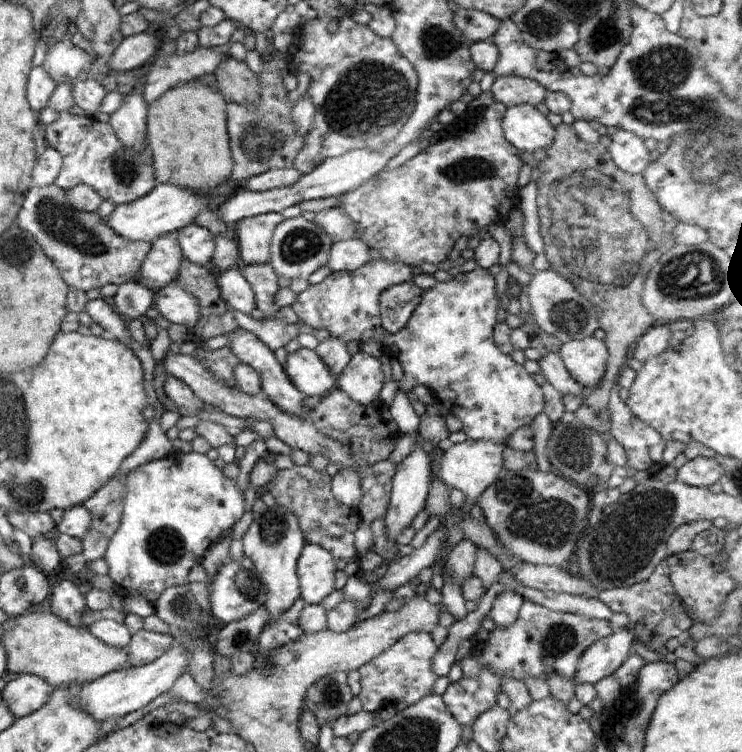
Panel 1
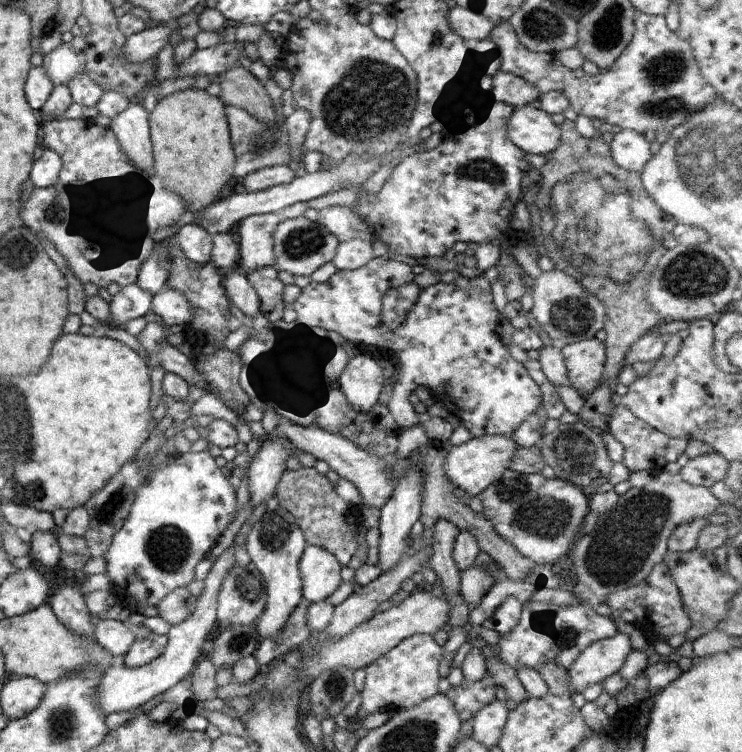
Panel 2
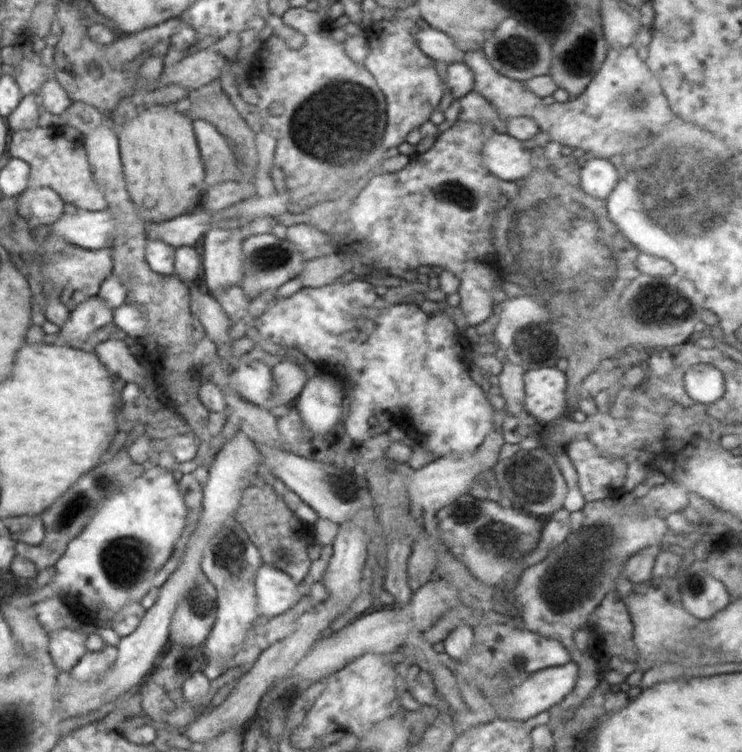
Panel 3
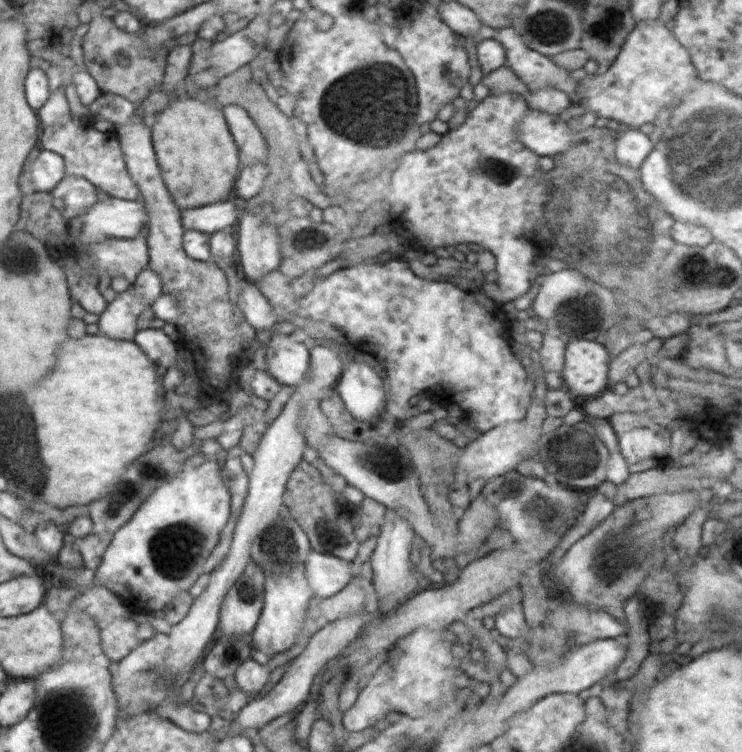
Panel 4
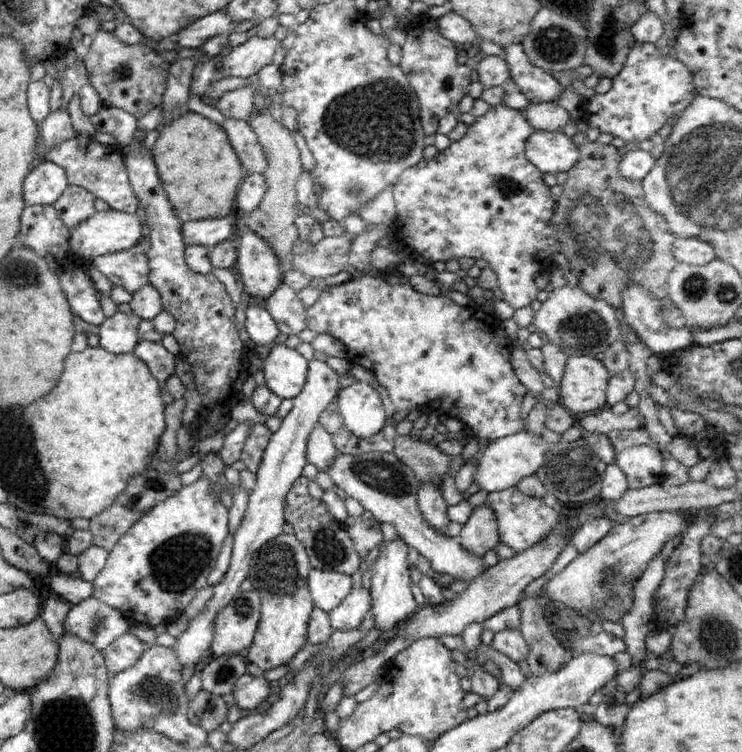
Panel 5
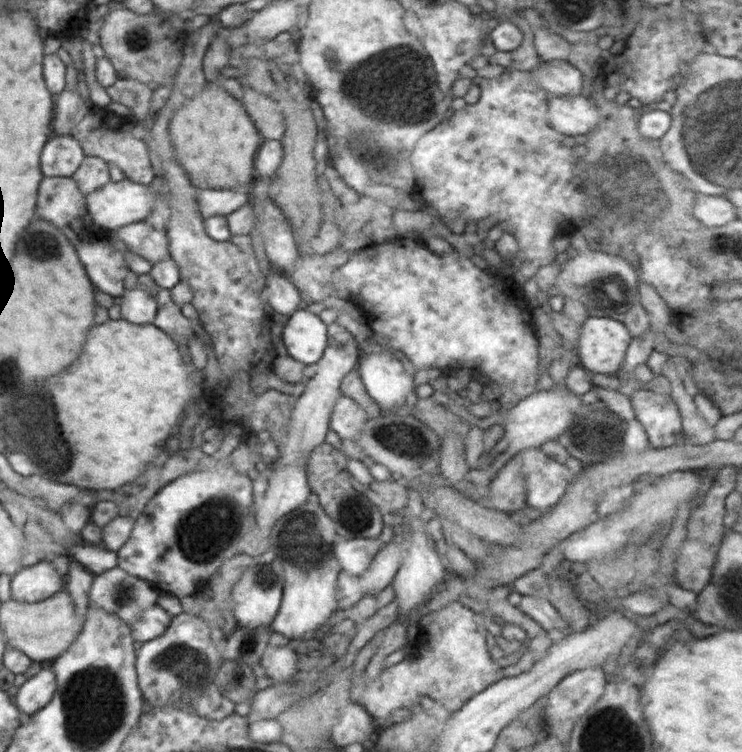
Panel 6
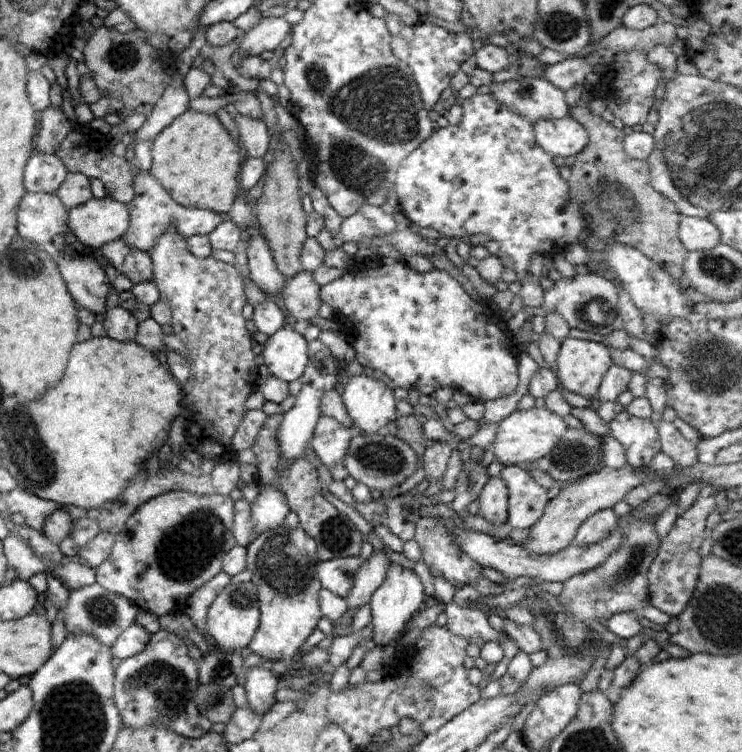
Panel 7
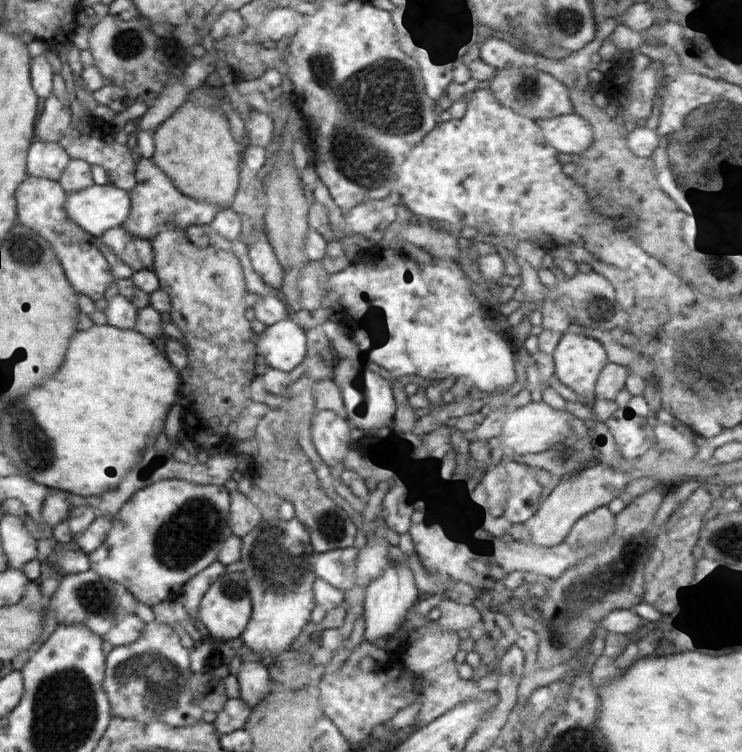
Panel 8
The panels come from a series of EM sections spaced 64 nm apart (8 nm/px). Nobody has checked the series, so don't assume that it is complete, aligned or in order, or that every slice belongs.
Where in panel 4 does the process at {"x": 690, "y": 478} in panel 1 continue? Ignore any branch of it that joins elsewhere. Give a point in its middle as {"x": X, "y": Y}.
{"x": 720, "y": 461}

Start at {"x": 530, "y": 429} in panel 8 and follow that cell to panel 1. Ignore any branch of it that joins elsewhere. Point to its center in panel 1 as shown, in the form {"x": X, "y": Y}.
{"x": 472, "y": 467}

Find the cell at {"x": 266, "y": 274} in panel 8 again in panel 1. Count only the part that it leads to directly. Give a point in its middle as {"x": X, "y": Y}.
{"x": 255, "y": 234}

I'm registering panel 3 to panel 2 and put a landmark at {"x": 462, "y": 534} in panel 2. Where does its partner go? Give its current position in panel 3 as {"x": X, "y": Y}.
{"x": 415, "y": 556}

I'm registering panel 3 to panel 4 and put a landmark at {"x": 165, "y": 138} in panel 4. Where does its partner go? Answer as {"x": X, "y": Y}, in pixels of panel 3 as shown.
{"x": 133, "y": 150}

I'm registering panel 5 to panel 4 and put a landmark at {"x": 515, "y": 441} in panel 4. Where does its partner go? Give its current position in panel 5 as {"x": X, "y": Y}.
{"x": 514, "y": 457}

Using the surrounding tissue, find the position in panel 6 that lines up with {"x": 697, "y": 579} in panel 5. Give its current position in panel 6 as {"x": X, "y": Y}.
{"x": 720, "y": 538}

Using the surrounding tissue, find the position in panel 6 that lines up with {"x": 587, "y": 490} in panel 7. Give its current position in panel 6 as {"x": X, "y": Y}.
{"x": 608, "y": 468}

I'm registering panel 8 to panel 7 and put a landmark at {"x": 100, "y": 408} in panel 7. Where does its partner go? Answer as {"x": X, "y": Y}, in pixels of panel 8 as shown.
{"x": 97, "y": 395}

